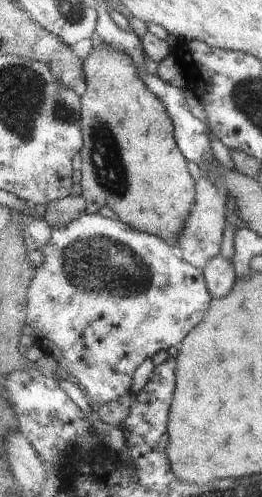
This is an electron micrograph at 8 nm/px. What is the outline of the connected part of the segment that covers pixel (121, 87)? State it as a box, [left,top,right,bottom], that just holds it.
[82,44,198,242]

